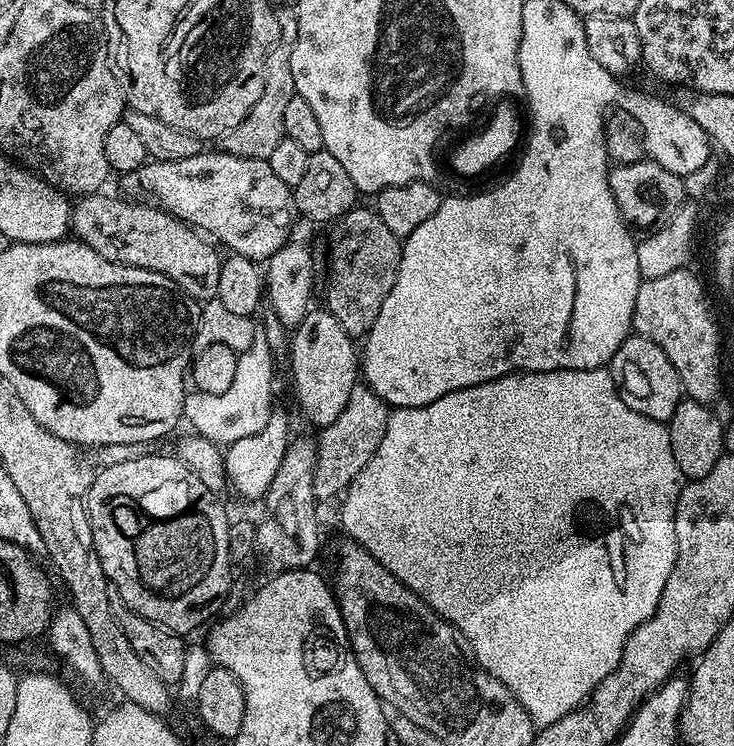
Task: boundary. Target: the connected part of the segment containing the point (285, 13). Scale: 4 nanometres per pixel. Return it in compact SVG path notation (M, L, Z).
M295 7L275 9L276 21L280 27L280 39L268 51L266 66L264 67L264 85L262 86L262 98L254 102L254 107L238 126L234 126L230 131L224 133L222 137L223 151L235 156L253 156L255 160L267 160L278 142L282 142L284 135L284 119L290 98L297 96L294 86L294 74L290 70L290 54L294 42L298 38L298 22L296 21Z

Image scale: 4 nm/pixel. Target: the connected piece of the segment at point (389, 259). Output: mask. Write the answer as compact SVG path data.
M357 206L348 211L341 220L331 225L332 233L328 236L328 311L342 322L342 330L353 338L363 338L378 319L378 310L382 310L382 302L386 302L386 294L390 294L390 286L398 278L400 265L401 237L390 234L386 222L371 207Z

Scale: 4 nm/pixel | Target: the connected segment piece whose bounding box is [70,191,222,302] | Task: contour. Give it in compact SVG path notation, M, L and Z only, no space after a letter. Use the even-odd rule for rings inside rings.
M103 191L84 194L77 199L80 201L72 204L70 228L75 239L90 246L90 250L98 250L98 254L110 262L154 270L170 278L198 302L215 297L222 256L216 253L217 245L211 239L159 206L131 204L128 200L104 195Z

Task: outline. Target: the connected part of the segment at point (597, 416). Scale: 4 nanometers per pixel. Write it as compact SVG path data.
M607 367L512 372L478 386L454 390L426 406L389 411L386 434L382 434L374 458L362 466L339 501L340 524L347 539L361 544L394 578L422 597L440 617L462 630L477 662L515 694L533 722L543 726L558 722L558 718L573 712L592 695L602 678L618 666L634 630L654 614L676 561L674 518L681 487L682 477L670 450L667 423L630 410L622 402Z

